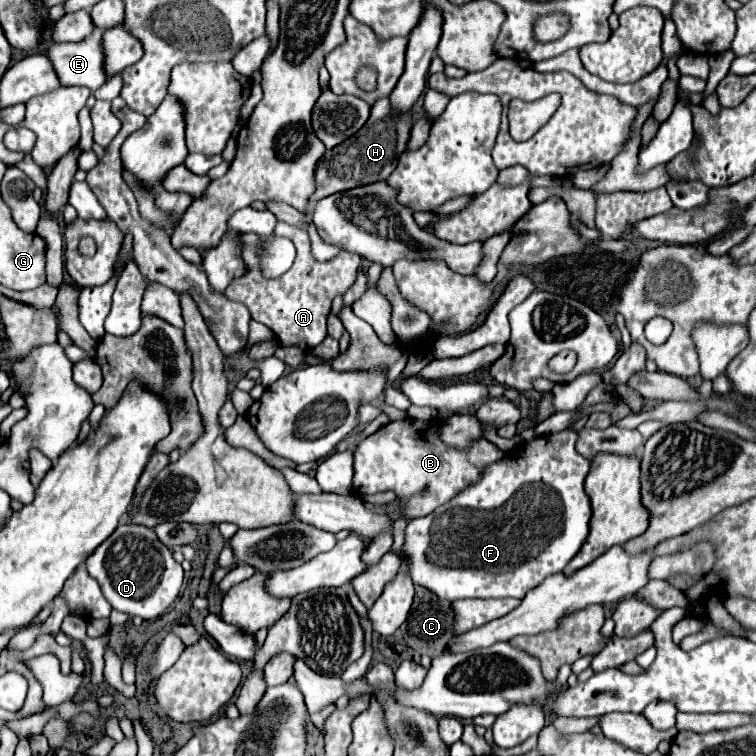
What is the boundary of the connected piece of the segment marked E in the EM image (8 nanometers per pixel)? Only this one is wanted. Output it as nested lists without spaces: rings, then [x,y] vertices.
[[[96,27],[80,43],[54,43],[48,49],[48,57],[62,85],[84,85],[96,91],[106,83],[102,35],[104,29]]]

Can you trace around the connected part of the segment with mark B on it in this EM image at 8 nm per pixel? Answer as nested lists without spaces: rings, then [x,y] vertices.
[[[392,421],[356,447],[352,493],[366,495],[390,489],[402,499],[402,513],[406,517],[424,517],[462,489],[478,483],[484,469],[502,457],[504,453],[486,439],[476,441],[468,451],[448,449],[438,437],[438,421]]]

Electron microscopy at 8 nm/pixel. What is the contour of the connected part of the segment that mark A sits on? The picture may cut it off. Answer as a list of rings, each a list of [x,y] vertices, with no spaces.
[[[278,223],[274,235],[288,237],[296,245],[298,255],[296,255],[294,265],[282,277],[266,279],[262,275],[260,255],[258,255],[258,249],[262,247],[262,239],[256,233],[244,233],[242,235],[242,245],[244,245],[242,259],[246,261],[248,273],[244,277],[232,281],[230,287],[224,291],[224,295],[230,301],[246,305],[252,319],[258,323],[264,323],[268,329],[272,329],[282,347],[294,345],[304,351],[310,351],[318,343],[324,341],[326,317],[330,313],[332,299],[336,295],[346,293],[346,289],[354,283],[362,257],[356,253],[350,253],[350,251],[342,251],[338,257],[334,257],[326,263],[318,263],[316,259],[312,259],[310,241],[308,241],[306,231],[300,231],[298,227],[288,227],[286,223]]]

